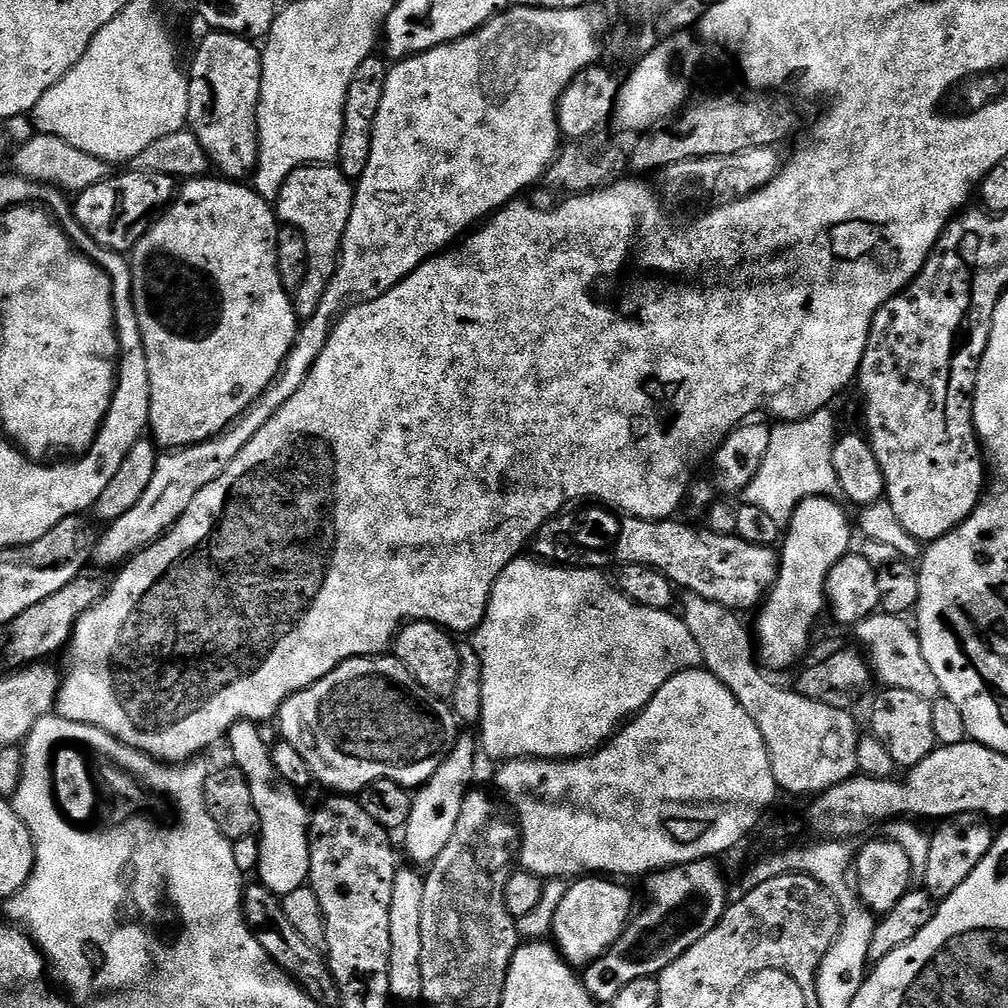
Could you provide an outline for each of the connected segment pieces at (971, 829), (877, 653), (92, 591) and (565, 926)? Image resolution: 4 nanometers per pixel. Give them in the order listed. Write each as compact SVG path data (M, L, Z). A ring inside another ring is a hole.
M953 816L939 821L935 825L936 833L933 831L930 836L930 855L926 857L926 870L922 873L923 891L930 893L933 900L937 902L954 894L954 890L958 890L958 886L962 886L962 882L966 882L970 874L974 874L974 866L978 866L978 862L986 858L994 839L994 831L992 832L991 827L993 828L993 825L982 816Z
M873 614L855 625L854 632L860 639L859 647L866 653L875 679L881 680L884 688L911 690L914 694L918 694L918 698L931 701L940 696L938 677L934 675L934 670L930 670L930 662L926 662L920 649L919 635L905 617Z
M81 574L74 578L58 594L50 594L50 598L42 598L42 602L30 606L30 610L22 610L18 618L14 618L6 629L8 641L4 644L4 660L9 669L26 668L30 664L47 661L55 652L63 653L67 649L76 623L86 614L86 610L94 607L104 597L106 584L96 576Z
M592 874L587 878L577 879L564 892L564 897L556 904L556 913L552 916L552 936L559 953L572 965L573 969L583 970L589 964L593 964L598 957L604 955L609 948L614 946L614 942L624 933L629 921L634 915L632 908L632 896L623 888L623 883L612 878L601 878Z

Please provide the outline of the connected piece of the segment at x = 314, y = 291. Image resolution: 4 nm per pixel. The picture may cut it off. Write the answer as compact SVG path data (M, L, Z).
M305 164L296 168L282 182L274 201L274 211L289 228L297 228L306 238L308 263L303 269L304 281L294 292L294 307L301 321L309 320L318 308L318 302L326 290L329 280L336 273L342 234L346 234L346 222L350 222L353 181L340 173L332 164Z

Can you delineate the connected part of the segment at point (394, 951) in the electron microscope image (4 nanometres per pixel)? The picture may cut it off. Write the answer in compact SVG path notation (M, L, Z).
M397 867L394 892L390 894L390 997L393 1001L401 1000L404 1004L412 1004L424 995L422 990L422 914L424 913L425 877L419 876L416 873L419 871L415 867L407 867Z

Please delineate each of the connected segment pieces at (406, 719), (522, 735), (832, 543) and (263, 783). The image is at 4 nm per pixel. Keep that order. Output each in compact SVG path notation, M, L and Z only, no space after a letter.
M381 654L379 656L359 656L353 660L347 660L338 665L334 670L330 670L330 674L326 674L326 678L322 678L318 682L314 682L306 690L302 690L298 694L294 694L290 698L286 698L286 702L281 706L278 713L278 721L280 720L280 732L283 743L294 746L294 750L298 750L298 754L302 754L302 758L306 760L312 771L313 781L317 785L325 784L331 791L336 794L358 794L366 786L370 786L370 782L378 782L379 780L389 780L390 782L398 782L403 788L409 790L419 789L420 785L425 784L438 770L438 766L442 766L442 762L450 754L450 750L456 745L458 739L458 721L451 710L451 707L445 701L435 699L423 692L422 689L414 682L414 678L407 670L397 661L395 655Z
M517 558L509 562L506 570L498 574L492 592L488 595L488 605L484 611L482 622L471 633L472 649L478 654L478 662L482 666L482 714L478 725L478 744L490 759L495 762L507 762L521 758L539 758L541 760L570 760L578 756L587 756L595 752L605 742L616 735L625 722L632 719L636 713L670 682L679 672L701 667L702 661L698 642L686 627L686 622L675 611L650 610L646 606L638 606L630 602L618 591L611 579L604 577L603 571L595 568L566 568L555 564L545 564L539 559L524 560Z
M827 496L803 500L786 526L780 556L780 574L759 609L760 617L756 620L756 630L754 628L758 660L765 669L799 665L813 643L812 631L816 628L816 619L819 618L820 611L825 611L826 608L828 575L846 555L844 540L851 538L852 530L854 534L853 521L851 524L844 513L845 505L835 504L836 502Z
M237 720L228 731L226 745L232 751L231 763L240 768L242 774L246 774L246 782L250 782L254 810L258 810L260 857L255 871L260 872L259 883L265 884L273 894L282 898L290 894L290 890L298 890L308 884L310 808L300 801L301 793L287 784L278 770L274 770L269 741L264 741L256 728L259 727L253 721Z

